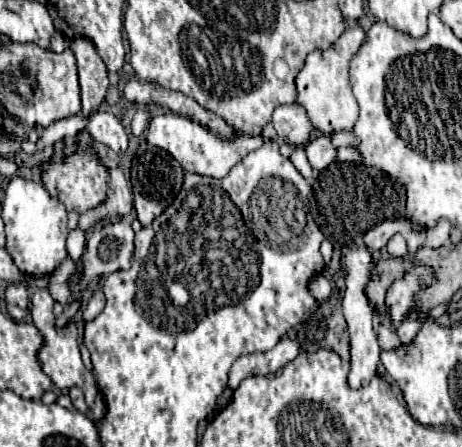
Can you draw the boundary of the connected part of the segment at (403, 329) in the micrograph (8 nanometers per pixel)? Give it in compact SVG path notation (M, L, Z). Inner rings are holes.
M408 319L405 320L397 330L398 337L404 345L412 343L412 339L416 337L417 332L420 329L420 321L418 319Z

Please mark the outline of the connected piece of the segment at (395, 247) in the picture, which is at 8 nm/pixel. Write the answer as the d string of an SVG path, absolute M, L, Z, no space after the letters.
M396 233L396 235L388 241L386 249L388 249L390 255L406 255L406 239L404 239L400 233Z

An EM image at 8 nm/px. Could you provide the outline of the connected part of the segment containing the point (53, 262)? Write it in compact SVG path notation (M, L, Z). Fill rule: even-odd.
M14 177L2 199L2 219L6 225L6 251L16 267L30 277L52 275L68 257L68 219L60 199L52 197L42 183Z

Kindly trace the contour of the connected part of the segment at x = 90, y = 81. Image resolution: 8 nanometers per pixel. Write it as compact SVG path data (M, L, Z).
M80 37L74 39L70 49L76 55L78 61L78 77L80 77L80 89L82 89L82 115L90 117L96 113L106 97L108 91L108 69L104 61L100 59L96 47L92 41Z

